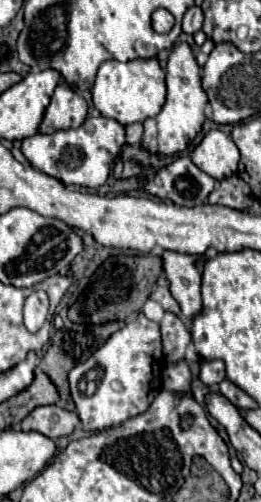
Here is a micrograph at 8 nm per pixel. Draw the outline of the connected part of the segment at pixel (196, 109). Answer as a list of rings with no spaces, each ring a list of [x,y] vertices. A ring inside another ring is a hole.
[[[178,44],[170,52],[168,66],[166,66],[166,86],[168,86],[166,104],[158,116],[148,118],[144,122],[144,136],[142,136],[142,150],[160,156],[172,156],[176,152],[186,150],[188,144],[198,136],[206,120],[204,108],[208,104],[208,98],[200,82],[200,66],[196,64],[188,44]]]

